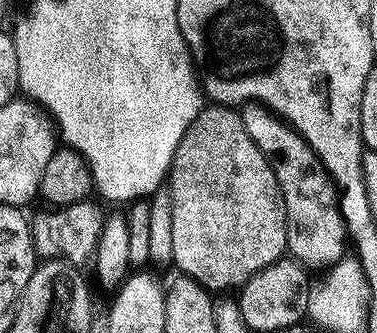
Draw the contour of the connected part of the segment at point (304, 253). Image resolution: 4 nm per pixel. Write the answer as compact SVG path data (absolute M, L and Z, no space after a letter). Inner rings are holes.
M247 103L241 106L244 131L252 135L252 143L260 147L264 159L280 183L286 208L286 248L289 256L303 266L331 266L341 261L348 249L346 224L340 215L338 190L320 159L294 129L275 117L264 105ZM346 249L346 250L345 250Z

